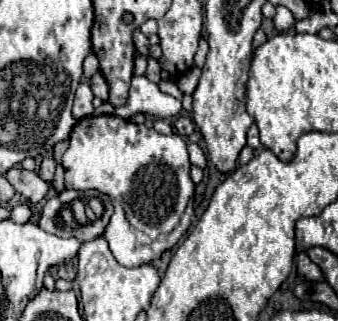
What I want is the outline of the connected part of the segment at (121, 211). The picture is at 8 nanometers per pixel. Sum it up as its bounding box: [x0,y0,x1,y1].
[62,116,194,266]

